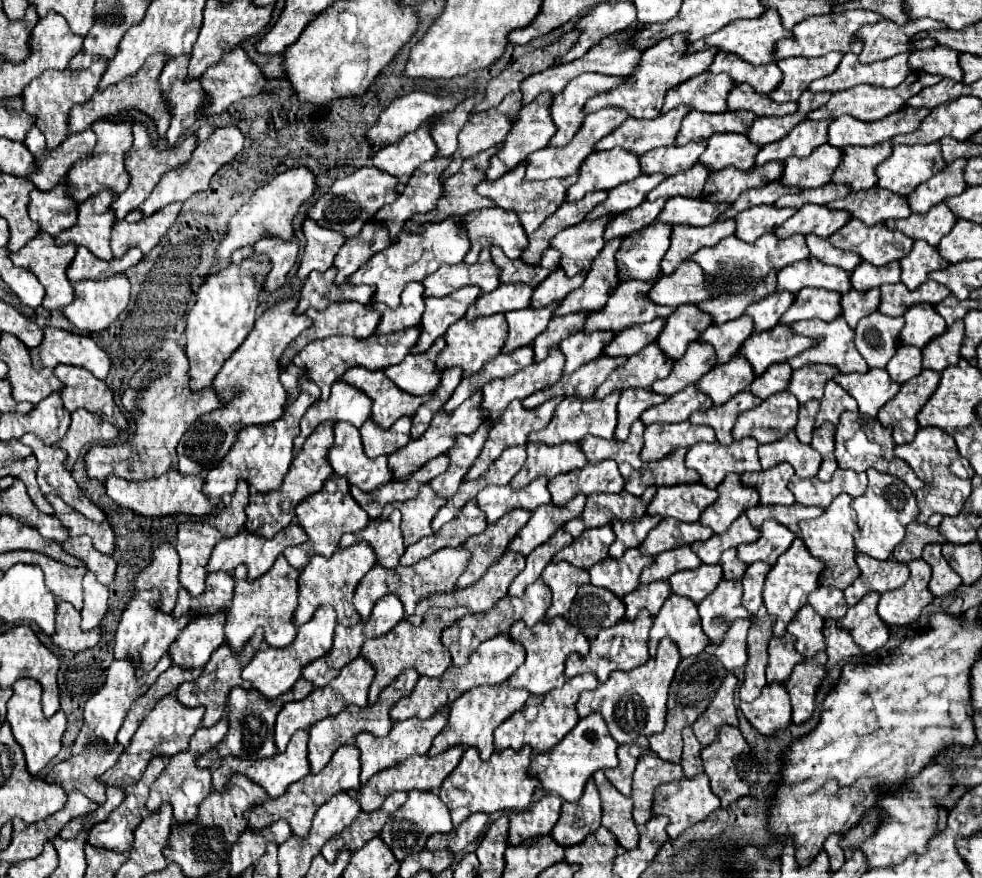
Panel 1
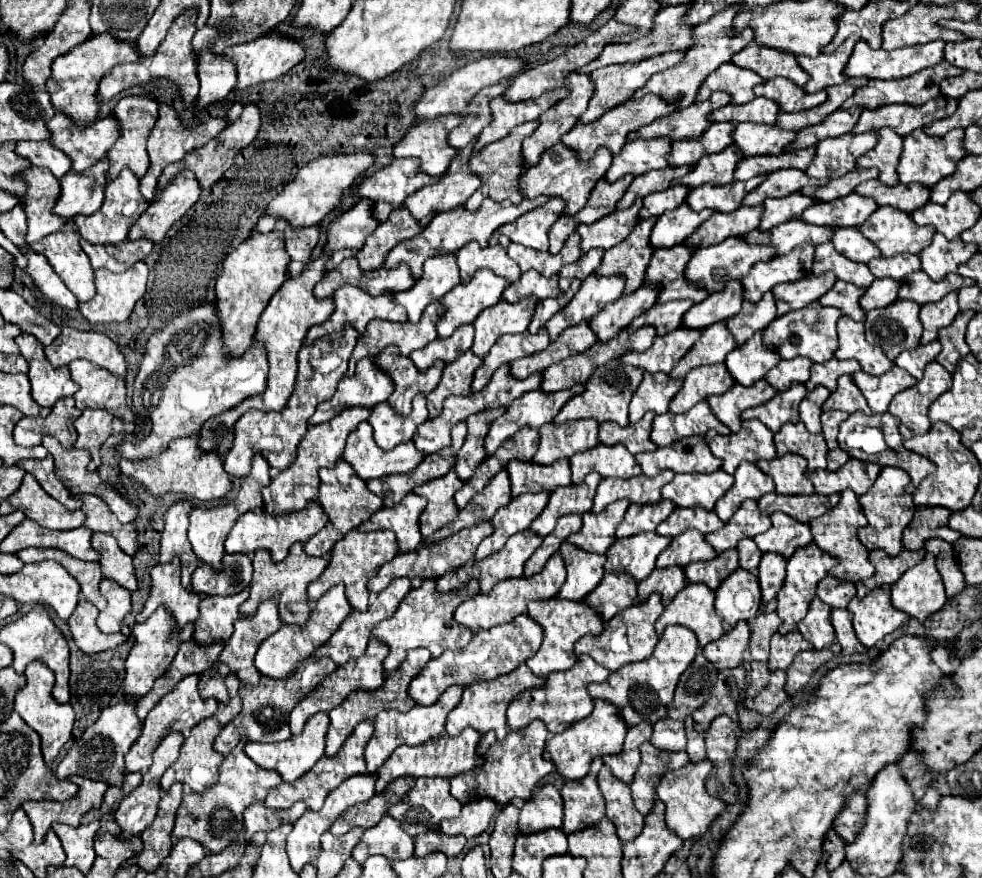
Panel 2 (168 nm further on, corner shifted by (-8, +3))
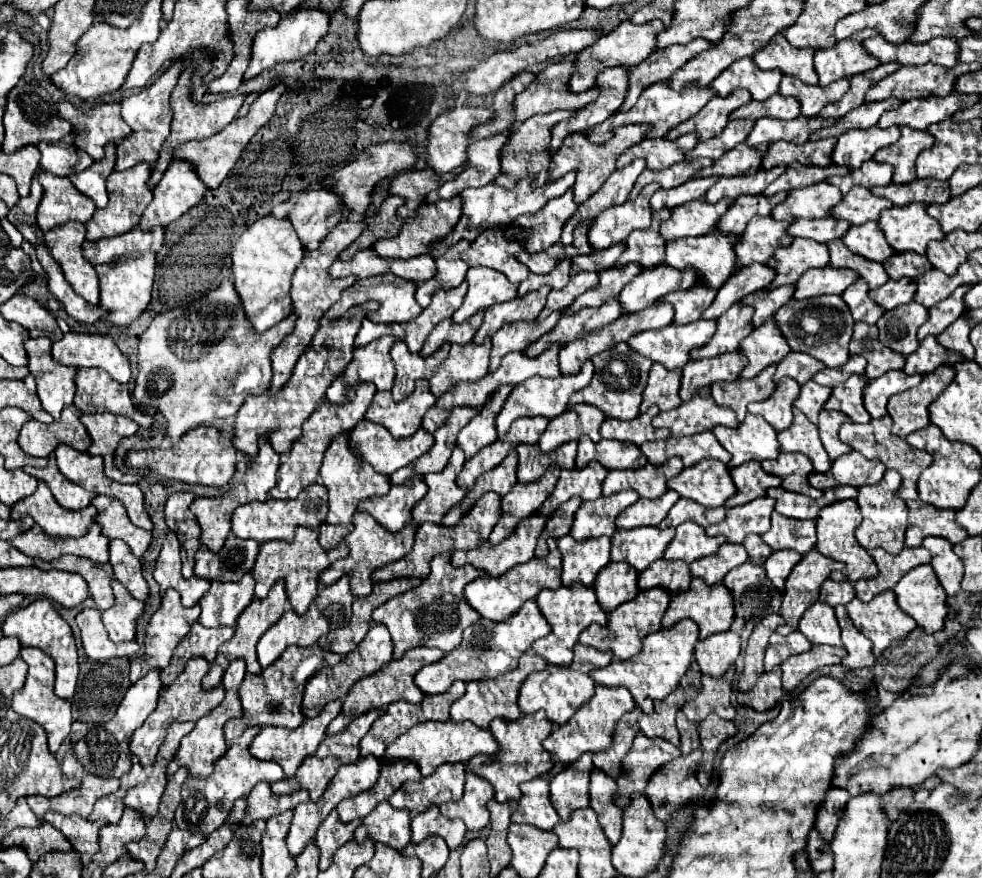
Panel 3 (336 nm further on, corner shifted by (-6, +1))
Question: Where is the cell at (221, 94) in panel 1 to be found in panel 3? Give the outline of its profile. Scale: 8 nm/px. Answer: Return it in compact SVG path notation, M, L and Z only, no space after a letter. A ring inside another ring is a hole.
M299 9L295 13L289 13L287 17L281 17L281 21L275 29L263 29L261 33L257 33L255 43L253 43L253 57L251 57L249 69L245 73L245 81L257 77L263 69L275 67L277 63L295 61L295 59L305 57L307 53L311 53L315 49L315 45L319 43L319 39L327 35L329 19L331 19L331 15L327 11Z

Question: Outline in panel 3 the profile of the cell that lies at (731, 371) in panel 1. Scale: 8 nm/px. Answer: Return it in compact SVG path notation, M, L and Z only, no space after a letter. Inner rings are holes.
M769 317L761 327L753 329L753 333L741 341L741 351L749 359L749 365L743 369L741 377L751 379L767 365L779 363L791 351L791 347L779 331L775 317Z

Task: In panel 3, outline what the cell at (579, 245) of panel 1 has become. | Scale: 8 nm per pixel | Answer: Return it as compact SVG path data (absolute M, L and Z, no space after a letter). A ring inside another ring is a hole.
M649 183L637 197L637 201L627 201L623 205L615 205L605 209L599 217L593 219L593 227L589 231L589 241L593 249L607 249L627 239L635 229L647 229L651 225L651 207L649 199L655 191L659 191L659 183Z

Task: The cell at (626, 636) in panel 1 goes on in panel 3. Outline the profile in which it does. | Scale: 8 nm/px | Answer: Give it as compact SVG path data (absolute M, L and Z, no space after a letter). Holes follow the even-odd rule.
M647 589L647 591L641 591L633 601L627 601L627 603L619 605L617 609L613 609L609 613L609 621L607 621L605 627L599 627L597 623L589 625L581 633L579 643L593 645L599 651L611 649L615 657L631 659L633 655L637 655L641 651L641 647L643 647L641 641L643 641L645 635L661 631L661 619L663 619L665 609L669 607L669 601L671 601L671 595L665 589Z

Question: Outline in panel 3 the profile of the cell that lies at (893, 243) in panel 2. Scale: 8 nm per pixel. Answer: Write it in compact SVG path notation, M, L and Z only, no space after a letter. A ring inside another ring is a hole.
M925 203L885 209L879 217L879 227L895 251L915 251L919 255L925 255L929 241L945 237L941 225L927 215Z

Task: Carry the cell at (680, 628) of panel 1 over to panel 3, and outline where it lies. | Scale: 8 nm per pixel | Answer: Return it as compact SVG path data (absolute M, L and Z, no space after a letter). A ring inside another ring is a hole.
M693 579L691 581L691 589L687 593L679 593L671 599L669 609L665 611L663 617L663 627L671 627L681 619L693 619L699 625L699 639L705 639L713 633L721 633L727 631L735 619L735 609L733 609L733 597L727 591L727 587L723 583L717 585L705 585L705 581Z

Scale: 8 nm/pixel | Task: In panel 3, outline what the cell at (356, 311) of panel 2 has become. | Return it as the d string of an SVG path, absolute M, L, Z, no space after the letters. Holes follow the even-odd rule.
M385 273L385 275L377 275L377 277L369 277L369 279L359 279L355 285L351 285L349 289L343 291L339 303L335 303L327 313L325 317L327 319L337 319L341 317L347 309L355 307L355 305L361 305L365 301L379 301L381 307L377 313L369 313L369 319L375 321L375 323L403 323L403 321L409 321L413 317L417 317L423 307L415 301L415 289L417 289L417 283L415 281L407 281L407 279L401 279L393 273Z

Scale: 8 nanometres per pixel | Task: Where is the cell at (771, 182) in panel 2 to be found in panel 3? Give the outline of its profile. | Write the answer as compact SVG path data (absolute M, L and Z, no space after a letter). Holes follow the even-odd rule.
M799 163L789 165L785 171L789 187L795 187L795 189L815 185L833 175L847 175L847 173L851 173L851 167L841 167L841 165L817 167L817 165L799 165Z

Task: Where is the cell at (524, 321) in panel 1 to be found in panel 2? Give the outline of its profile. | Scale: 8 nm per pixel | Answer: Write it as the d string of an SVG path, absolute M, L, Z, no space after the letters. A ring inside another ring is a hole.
M575 279L575 281L571 283L571 287L569 287L567 293L563 293L563 295L559 295L559 297L553 297L553 299L539 301L537 307L535 307L535 313L533 313L533 317L531 317L531 323L529 323L529 331L531 331L531 333L537 333L539 329L543 329L545 323L547 323L555 313L559 313L559 311L573 299L573 295L579 291L579 287L581 287L581 281Z

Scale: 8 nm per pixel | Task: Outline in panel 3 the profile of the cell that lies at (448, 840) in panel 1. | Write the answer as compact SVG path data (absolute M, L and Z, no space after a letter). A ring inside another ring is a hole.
M467 773L467 783L463 797L455 803L443 803L439 809L445 817L463 819L469 831L479 831L489 823L487 801L493 799L493 785L489 785L483 777Z

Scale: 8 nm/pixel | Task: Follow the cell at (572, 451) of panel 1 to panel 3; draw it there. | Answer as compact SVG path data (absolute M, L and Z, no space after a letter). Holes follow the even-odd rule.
M587 403L567 407L559 417L549 421L549 427L541 435L537 445L545 453L549 453L551 449L557 449L561 443L579 439L583 435L589 435L593 441L599 441L601 439L599 429L605 419L607 419L605 413L601 413L599 409L595 409Z

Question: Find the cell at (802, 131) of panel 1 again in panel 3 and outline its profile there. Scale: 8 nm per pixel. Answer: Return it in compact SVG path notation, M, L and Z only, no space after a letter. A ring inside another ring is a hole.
M889 97L885 101L875 101L875 103L865 103L859 109L853 109L851 113L843 115L835 125L819 129L813 135L813 139L817 139L817 137L839 137L849 129L869 129L879 121L879 117L885 111L897 109L899 105L903 105L903 99L897 99L897 97Z

